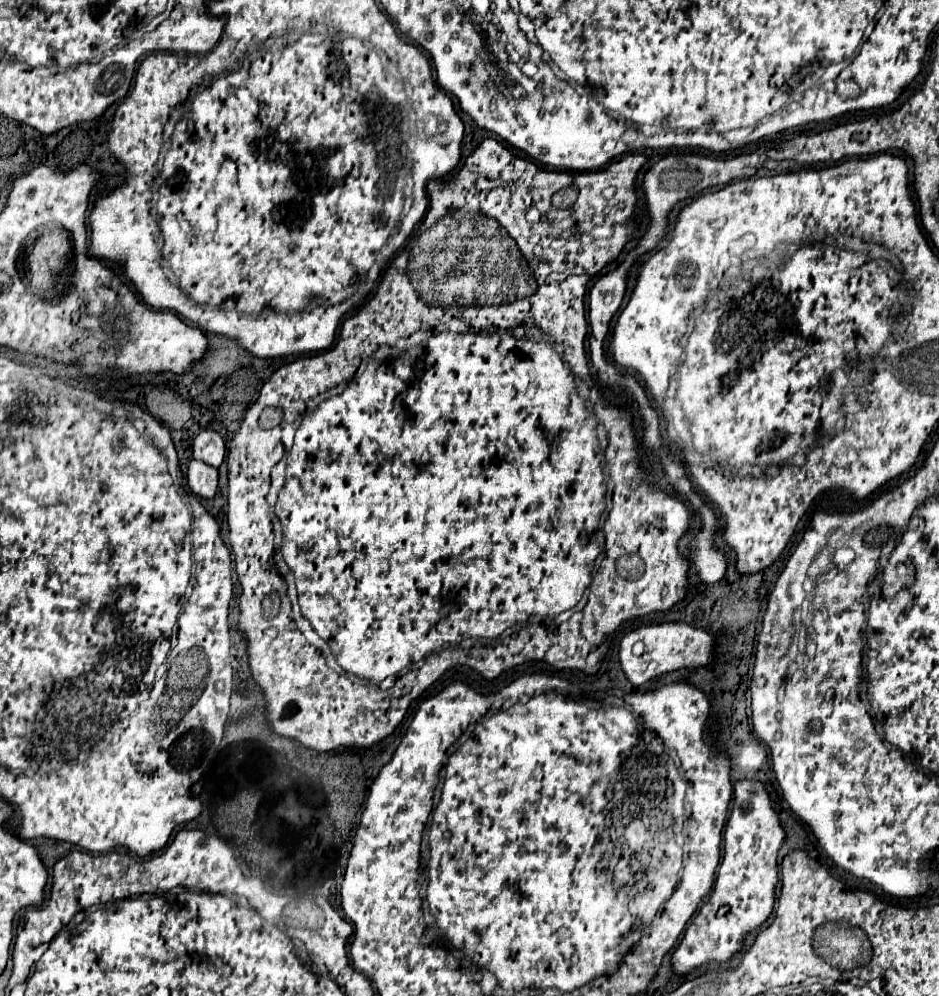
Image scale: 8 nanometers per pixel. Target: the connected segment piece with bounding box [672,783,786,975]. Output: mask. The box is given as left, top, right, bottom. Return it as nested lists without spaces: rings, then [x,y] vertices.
[[[736,783],[732,813],[724,829],[724,855],[718,865],[718,877],[672,955],[672,971],[676,975],[688,975],[708,963],[730,961],[742,951],[744,937],[772,915],[778,885],[778,849],[784,839],[786,833],[770,805],[764,785]]]

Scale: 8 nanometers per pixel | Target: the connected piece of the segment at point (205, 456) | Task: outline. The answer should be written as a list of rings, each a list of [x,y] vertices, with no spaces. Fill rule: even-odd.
[[[202,431],[194,439],[194,459],[200,459],[212,467],[220,467],[226,455],[224,439],[216,431]]]

